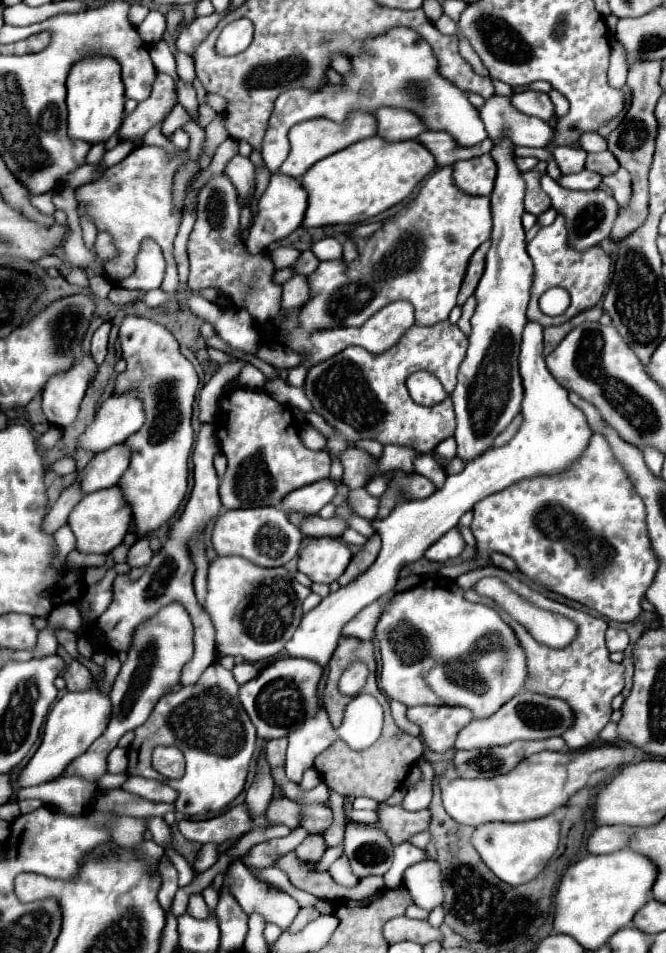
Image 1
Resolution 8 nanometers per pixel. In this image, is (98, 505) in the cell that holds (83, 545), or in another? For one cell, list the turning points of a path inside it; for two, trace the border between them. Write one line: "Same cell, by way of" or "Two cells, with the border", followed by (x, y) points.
Same cell, by way of (101, 528)

